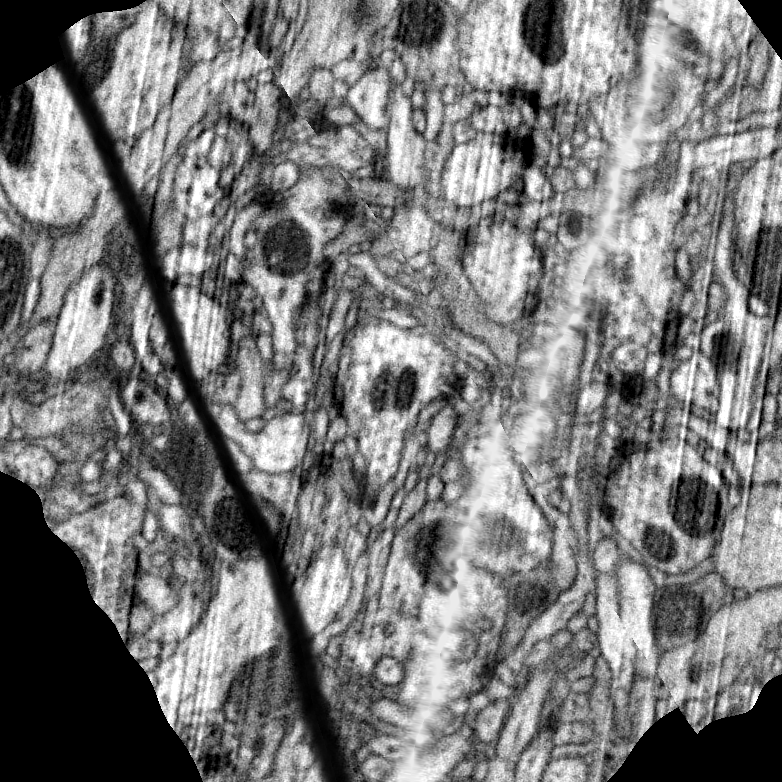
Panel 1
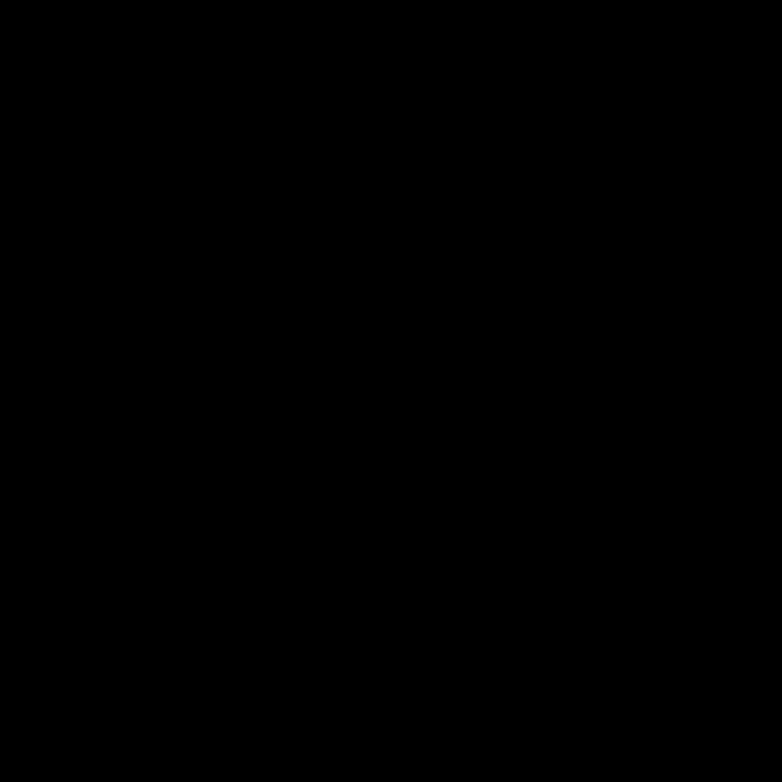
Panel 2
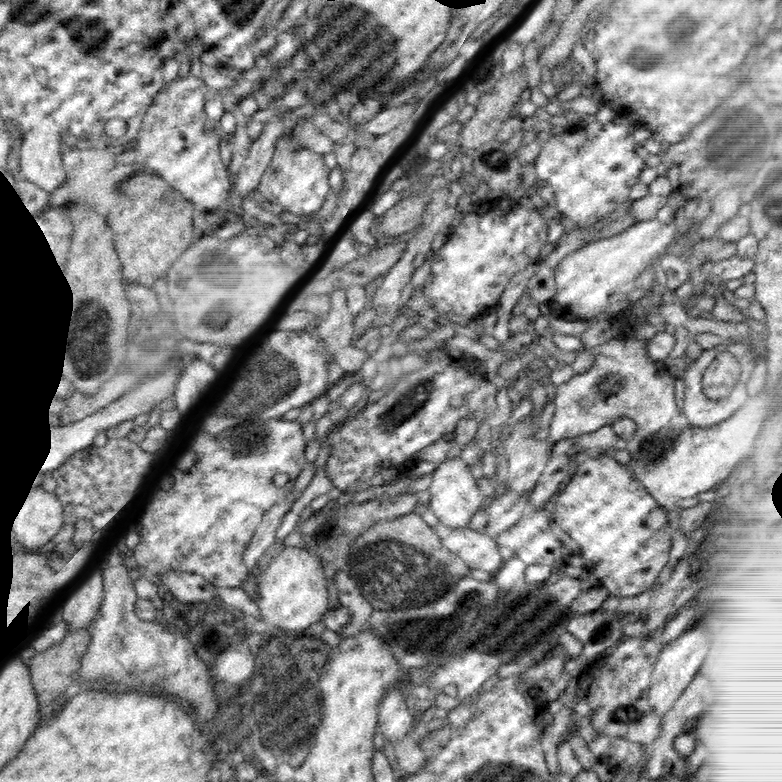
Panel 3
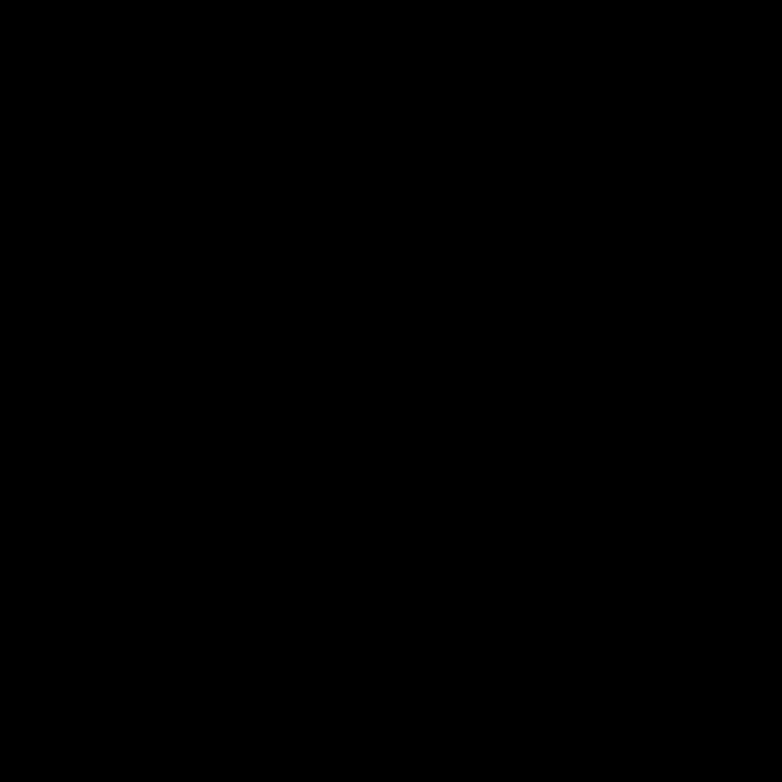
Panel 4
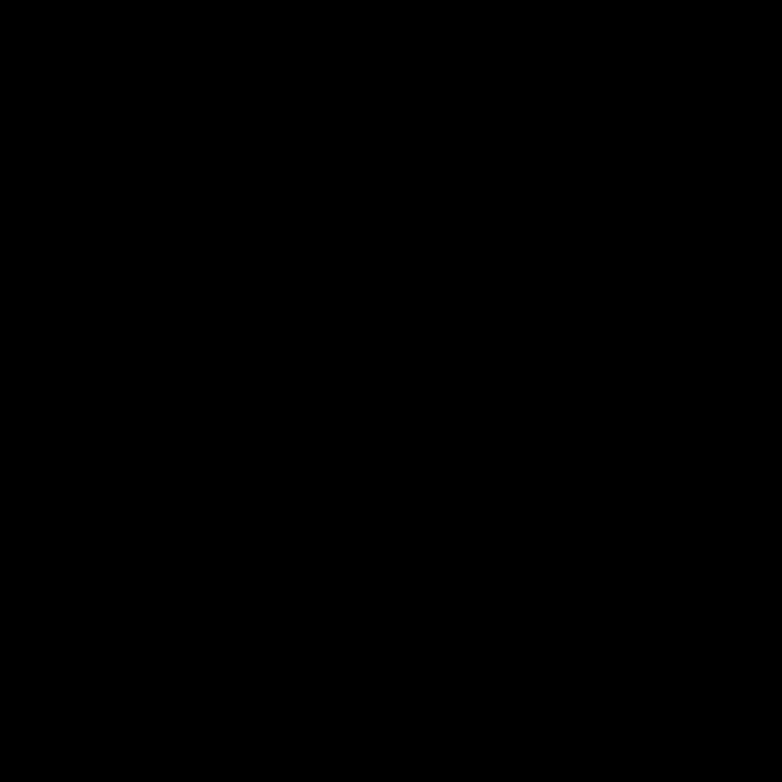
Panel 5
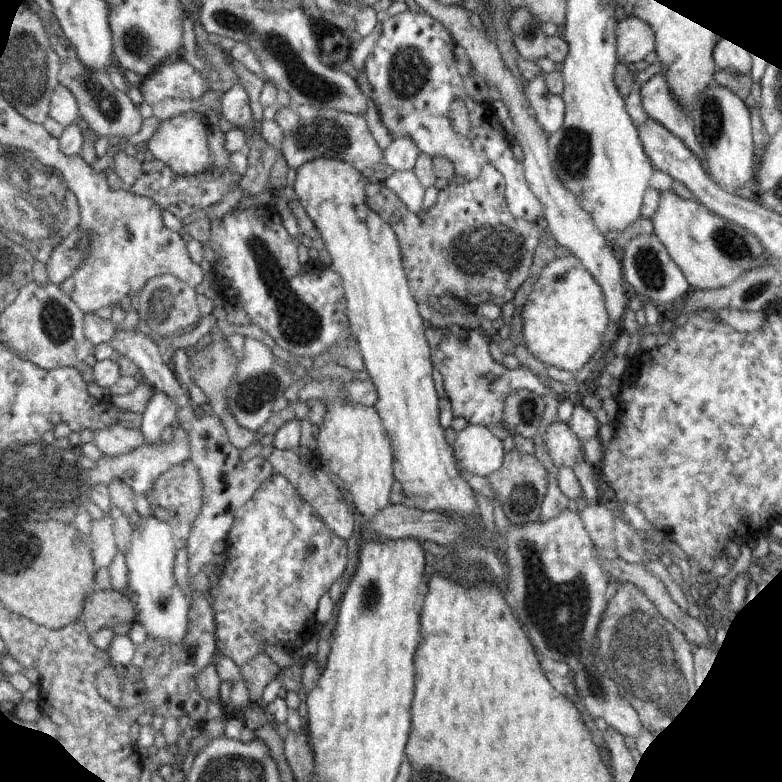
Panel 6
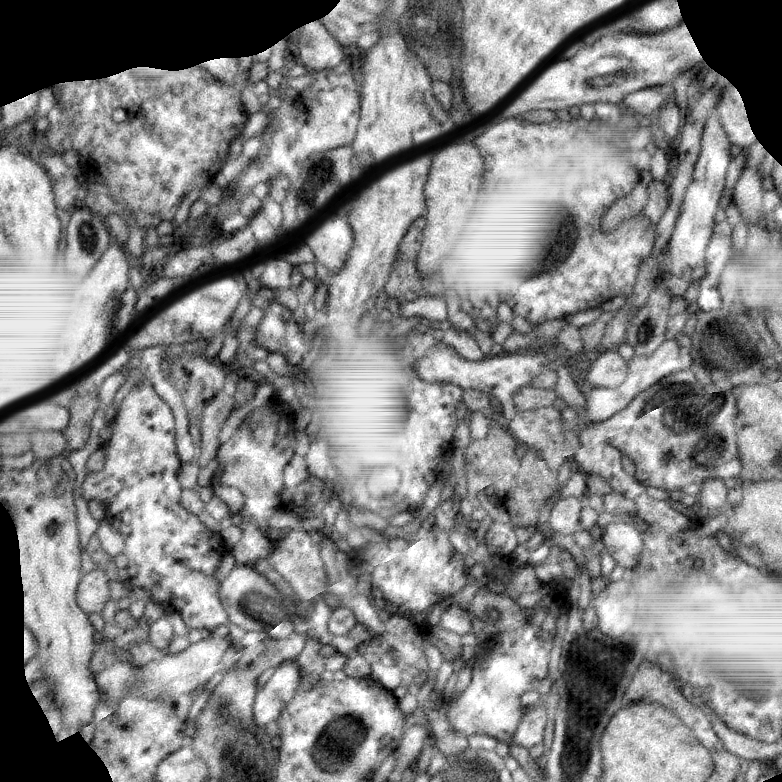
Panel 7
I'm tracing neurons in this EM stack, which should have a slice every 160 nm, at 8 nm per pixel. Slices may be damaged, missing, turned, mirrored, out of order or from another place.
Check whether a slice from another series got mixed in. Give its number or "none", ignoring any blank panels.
none

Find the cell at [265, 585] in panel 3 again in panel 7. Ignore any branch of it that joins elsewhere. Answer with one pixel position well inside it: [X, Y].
[457, 174]

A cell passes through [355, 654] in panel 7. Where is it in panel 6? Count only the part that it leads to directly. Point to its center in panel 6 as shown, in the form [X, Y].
[309, 132]

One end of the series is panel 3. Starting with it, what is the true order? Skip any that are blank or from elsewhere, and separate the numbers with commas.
3, 1, 7, 6

